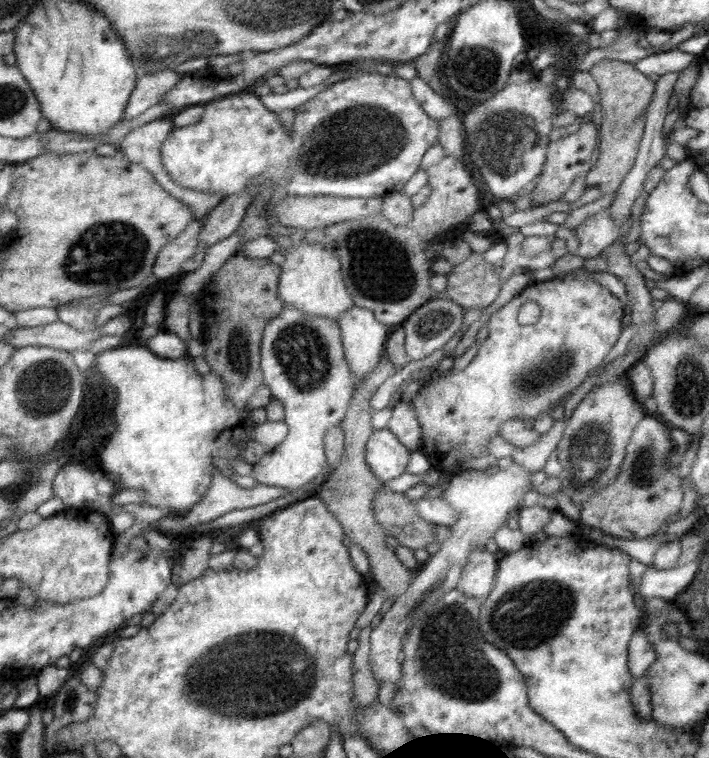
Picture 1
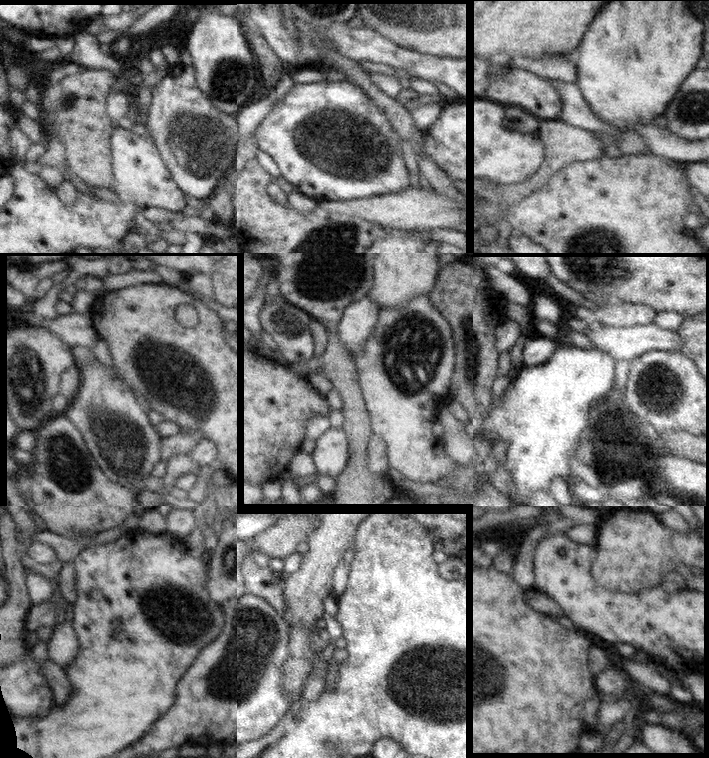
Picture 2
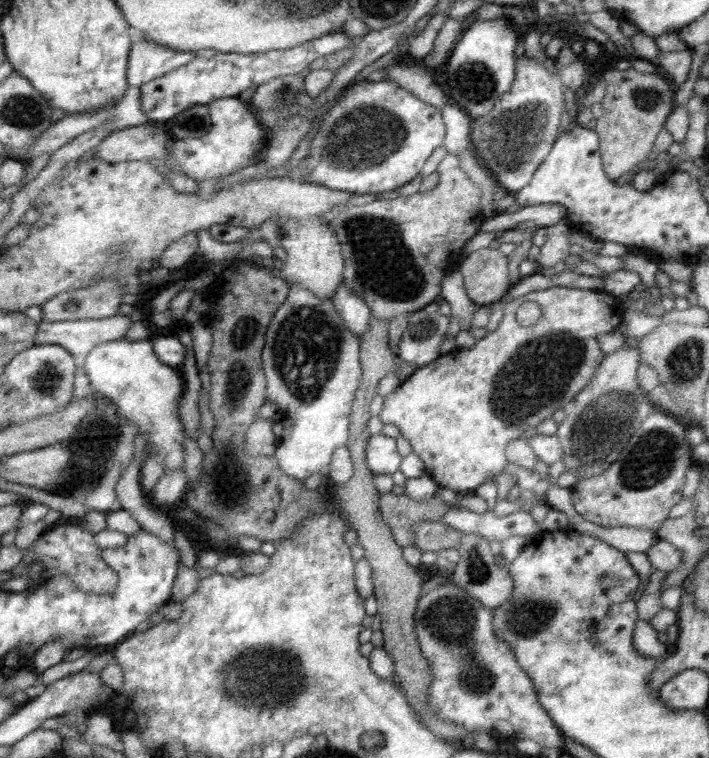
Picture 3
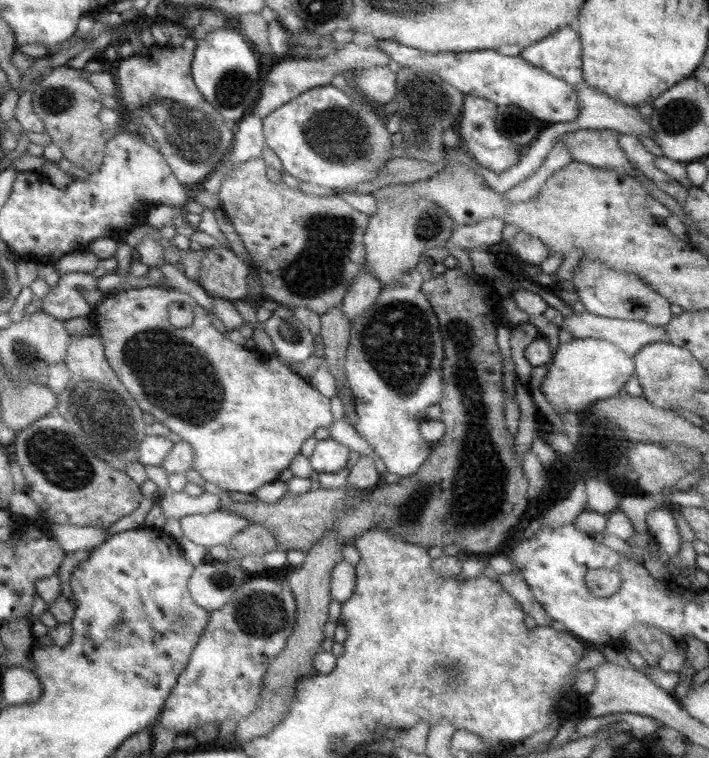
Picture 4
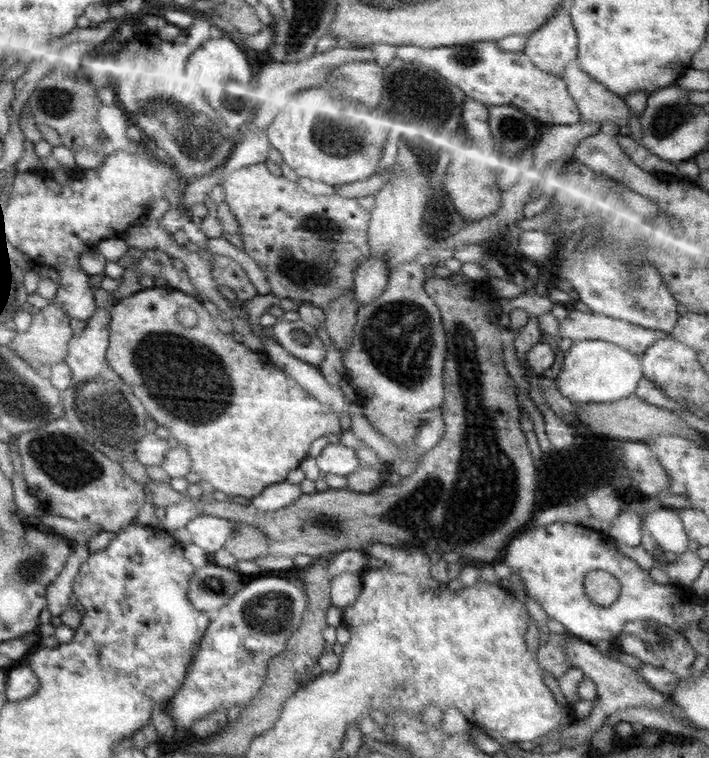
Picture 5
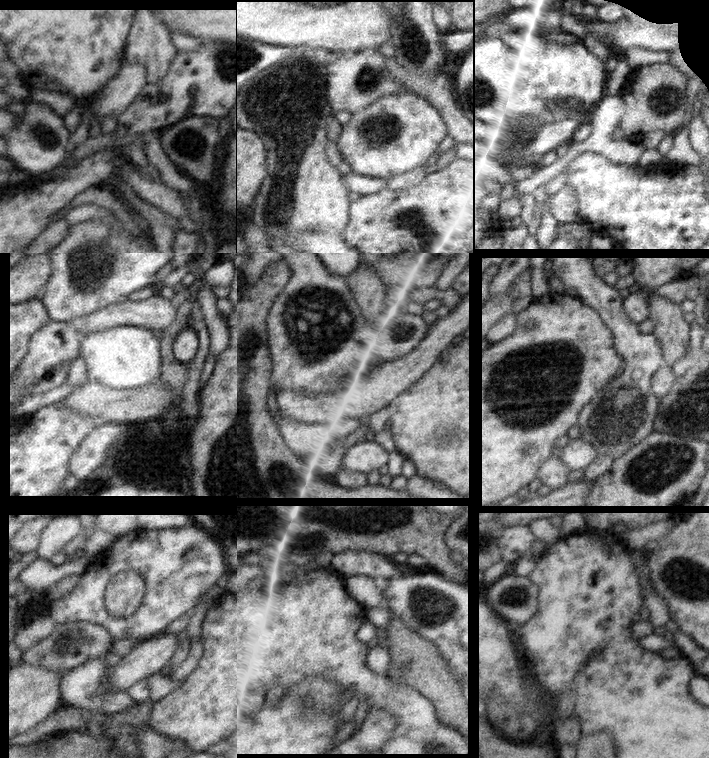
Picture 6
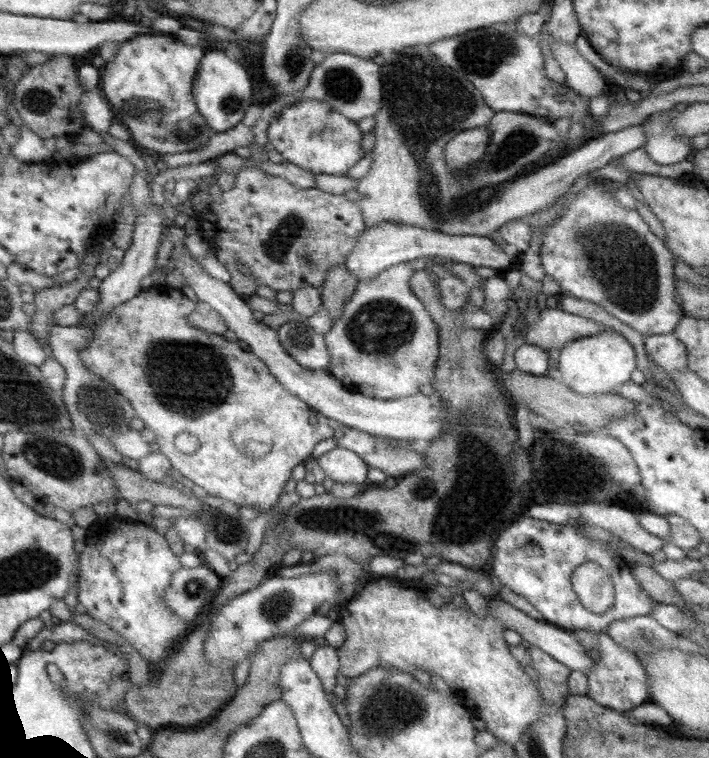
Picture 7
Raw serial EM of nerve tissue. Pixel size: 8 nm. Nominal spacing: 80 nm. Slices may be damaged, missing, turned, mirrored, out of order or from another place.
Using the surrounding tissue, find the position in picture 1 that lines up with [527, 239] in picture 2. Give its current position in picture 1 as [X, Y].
[182, 238]

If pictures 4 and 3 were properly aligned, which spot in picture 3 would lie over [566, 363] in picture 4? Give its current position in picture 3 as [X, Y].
[142, 363]

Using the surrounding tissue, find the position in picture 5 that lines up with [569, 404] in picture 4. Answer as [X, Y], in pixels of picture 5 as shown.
[574, 406]

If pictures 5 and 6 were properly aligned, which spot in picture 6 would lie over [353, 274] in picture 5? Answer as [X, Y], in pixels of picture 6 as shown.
[357, 261]

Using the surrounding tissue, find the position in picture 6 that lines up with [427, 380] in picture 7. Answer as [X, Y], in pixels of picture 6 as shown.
[278, 369]

